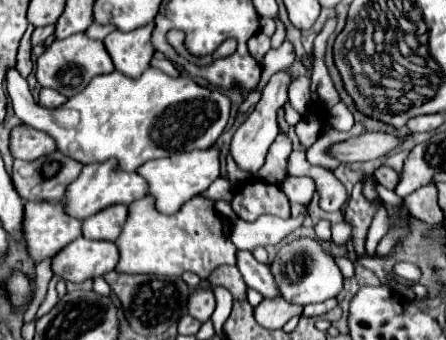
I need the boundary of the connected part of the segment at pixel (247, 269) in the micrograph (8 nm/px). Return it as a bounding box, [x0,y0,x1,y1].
[236,251,282,299]

